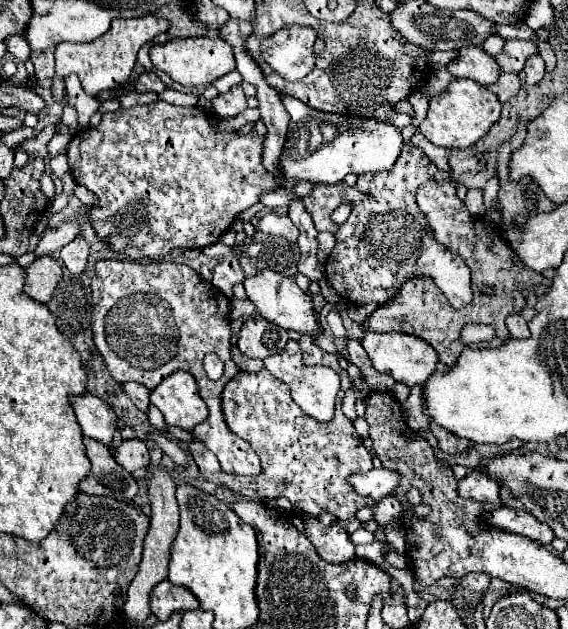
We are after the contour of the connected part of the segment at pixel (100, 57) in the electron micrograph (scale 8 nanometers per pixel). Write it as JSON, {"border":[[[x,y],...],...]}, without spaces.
{"border":[[[140,16],[140,18],[116,18],[112,20],[112,26],[106,34],[92,42],[64,42],[58,44],[54,54],[56,54],[56,74],[52,78],[52,98],[64,106],[62,114],[62,124],[70,128],[78,128],[78,116],[76,110],[69,106],[65,100],[64,78],[68,74],[78,74],[82,80],[82,86],[86,92],[102,92],[102,90],[114,90],[120,88],[124,80],[130,78],[138,50],[150,42],[154,36],[162,34],[168,30],[168,20],[166,18],[156,18],[156,16]]]}

